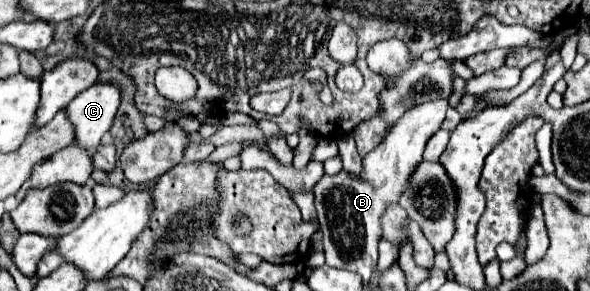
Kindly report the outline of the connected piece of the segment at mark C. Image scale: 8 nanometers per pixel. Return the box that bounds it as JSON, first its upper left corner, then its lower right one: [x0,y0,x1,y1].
[66,81,122,151]

